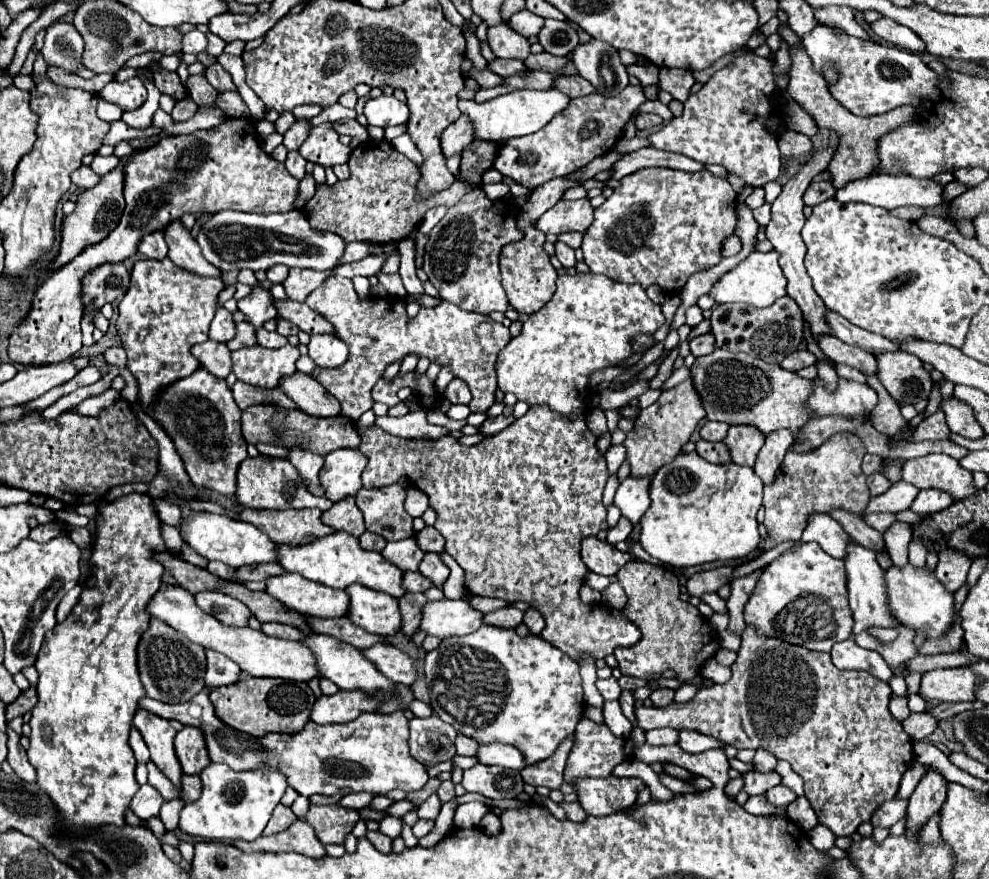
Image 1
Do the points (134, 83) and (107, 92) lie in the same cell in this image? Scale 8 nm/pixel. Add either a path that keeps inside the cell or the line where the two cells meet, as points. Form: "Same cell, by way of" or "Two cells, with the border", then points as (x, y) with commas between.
Same cell, by way of (136, 90), (110, 94)

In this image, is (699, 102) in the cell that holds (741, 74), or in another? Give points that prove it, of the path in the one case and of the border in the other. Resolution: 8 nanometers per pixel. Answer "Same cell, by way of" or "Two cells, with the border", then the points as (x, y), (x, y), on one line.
Same cell, by way of (715, 80)

